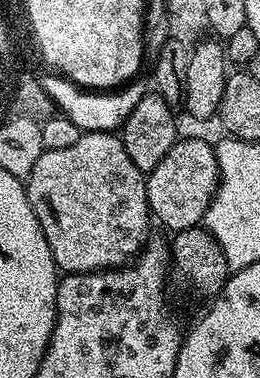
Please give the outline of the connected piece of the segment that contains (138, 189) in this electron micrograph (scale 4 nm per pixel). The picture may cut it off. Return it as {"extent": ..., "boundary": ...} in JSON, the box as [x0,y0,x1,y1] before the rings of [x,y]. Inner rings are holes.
{"extent":[27,131,151,275],"boundary":[[[87,131],[79,137],[79,141],[75,141],[75,145],[70,145],[67,149],[51,149],[43,152],[39,161],[35,161],[35,169],[31,169],[27,180],[27,190],[31,209],[35,209],[35,217],[39,217],[39,225],[47,237],[47,245],[51,245],[51,257],[57,263],[58,272],[78,275],[88,271],[107,271],[115,267],[124,267],[140,255],[141,248],[145,246],[151,235],[149,232],[151,212],[147,201],[145,180],[146,176],[135,165],[135,161],[131,161],[131,157],[127,157],[127,149],[121,138],[108,131]]]}

